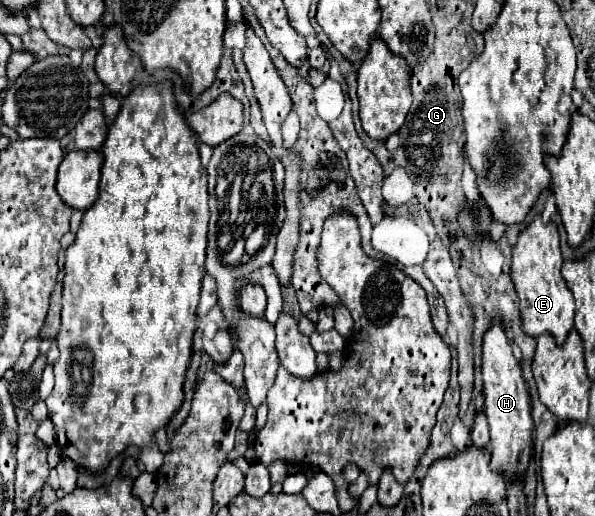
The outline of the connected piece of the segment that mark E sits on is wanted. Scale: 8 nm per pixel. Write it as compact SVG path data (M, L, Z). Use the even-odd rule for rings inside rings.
M536 215L532 223L524 231L520 231L516 245L512 247L512 281L520 299L524 331L532 337L552 333L558 345L564 343L568 331L574 325L574 299L560 269L562 253L558 227L554 221L544 223L542 215Z

